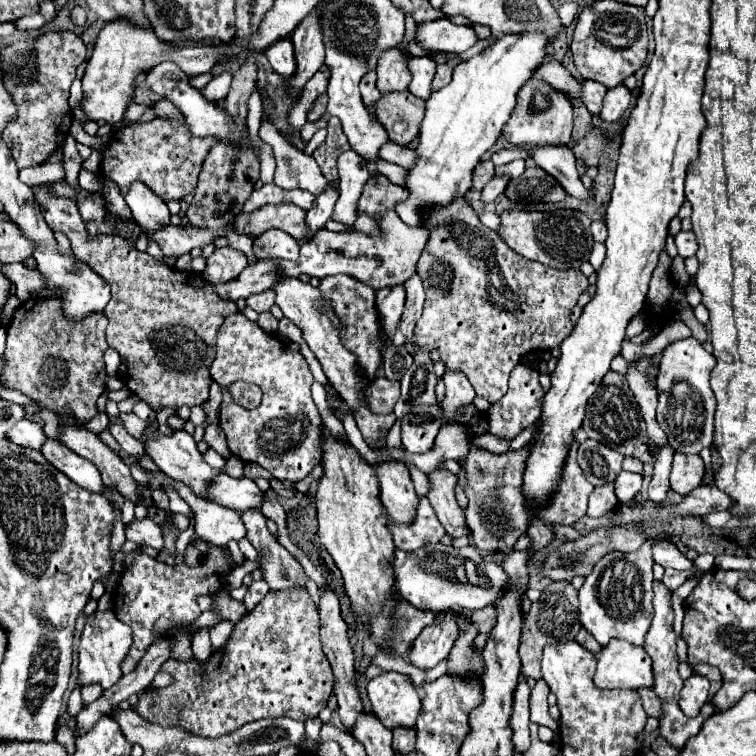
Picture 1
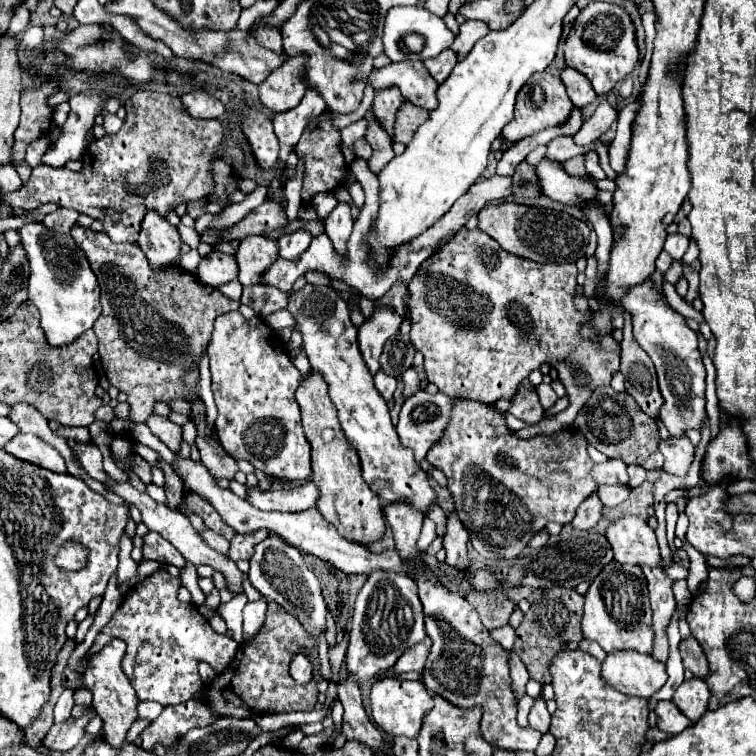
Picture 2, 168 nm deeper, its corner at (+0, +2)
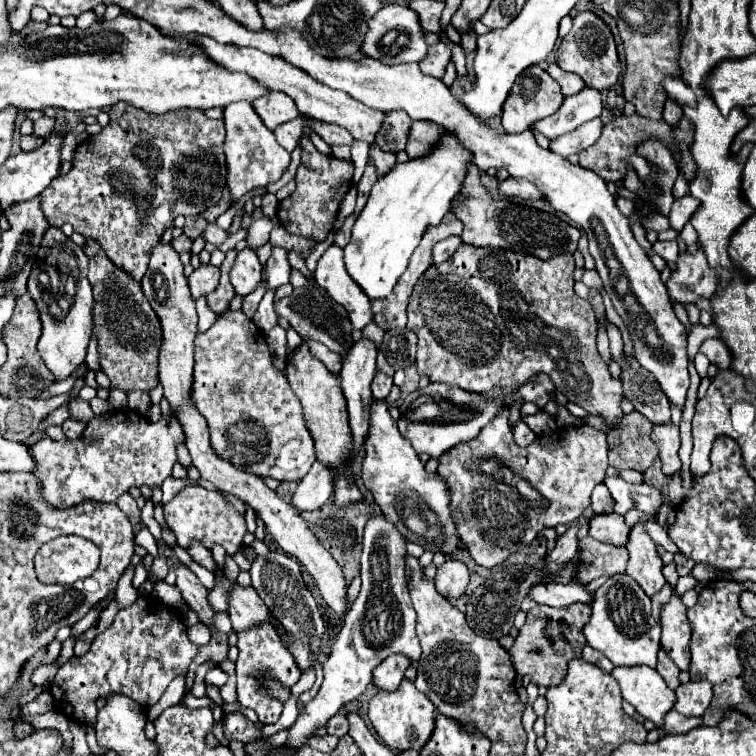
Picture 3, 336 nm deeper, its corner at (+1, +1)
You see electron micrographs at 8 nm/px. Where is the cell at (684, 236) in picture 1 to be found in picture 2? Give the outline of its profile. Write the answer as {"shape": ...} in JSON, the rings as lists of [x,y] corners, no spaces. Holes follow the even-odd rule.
{"shape":[[[670,234],[664,242],[664,250],[674,258],[674,260],[682,260],[684,252],[688,250],[688,242],[690,238],[682,236],[682,234]]]}

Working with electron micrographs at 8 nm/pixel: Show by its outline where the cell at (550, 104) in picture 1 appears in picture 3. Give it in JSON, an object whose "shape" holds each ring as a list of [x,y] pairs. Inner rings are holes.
{"shape":[[[531,65],[527,67],[527,71],[523,71],[519,75],[519,79],[515,81],[505,105],[503,105],[503,129],[505,133],[523,133],[527,129],[531,129],[539,119],[549,117],[551,113],[555,113],[563,103],[563,93],[559,83],[547,73],[543,71],[539,65]]]}

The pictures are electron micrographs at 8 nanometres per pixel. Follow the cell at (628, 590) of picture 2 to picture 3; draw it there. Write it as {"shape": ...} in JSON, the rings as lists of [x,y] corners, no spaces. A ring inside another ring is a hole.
{"shape":[[[627,573],[611,575],[593,595],[591,619],[583,627],[587,643],[613,665],[657,665],[661,627],[651,617],[651,599]]]}

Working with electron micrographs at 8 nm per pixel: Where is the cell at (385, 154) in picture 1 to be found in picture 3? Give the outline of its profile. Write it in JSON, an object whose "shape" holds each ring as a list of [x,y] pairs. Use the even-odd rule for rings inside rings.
{"shape":[[[315,121],[311,123],[315,133],[323,137],[323,141],[327,141],[329,145],[353,145],[353,137],[339,125],[331,125],[331,123],[323,123],[323,121]]]}

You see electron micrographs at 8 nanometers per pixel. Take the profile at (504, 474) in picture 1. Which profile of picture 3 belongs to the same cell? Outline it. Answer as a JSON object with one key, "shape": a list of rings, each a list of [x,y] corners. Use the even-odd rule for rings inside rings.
{"shape":[[[505,407],[483,431],[479,431],[475,439],[471,439],[471,443],[459,443],[459,447],[445,451],[439,457],[437,475],[449,487],[451,515],[457,525],[457,535],[479,565],[495,567],[501,565],[511,553],[529,545],[543,527],[555,527],[559,523],[569,525],[591,505],[593,487],[605,479],[605,471],[609,466],[607,453],[606,434],[585,424],[560,428],[549,435],[539,435],[533,445],[519,447],[511,437],[509,407]],[[485,459],[493,459],[499,469],[495,473],[483,473],[479,463]]]}

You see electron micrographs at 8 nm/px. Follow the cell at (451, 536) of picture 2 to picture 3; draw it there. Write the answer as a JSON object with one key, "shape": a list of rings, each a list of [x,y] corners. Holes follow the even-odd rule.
{"shape":[[[449,557],[435,575],[435,587],[445,597],[459,597],[465,593],[465,587],[469,583],[469,569],[463,561],[457,561],[455,557]]]}

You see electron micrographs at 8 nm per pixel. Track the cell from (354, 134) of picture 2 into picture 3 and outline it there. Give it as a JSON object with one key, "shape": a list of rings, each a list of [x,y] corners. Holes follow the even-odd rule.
{"shape":[[[185,35],[191,43],[195,43],[197,47],[203,47],[203,51],[207,53],[207,57],[215,63],[219,63],[221,67],[227,67],[231,71],[237,73],[245,73],[251,79],[255,79],[261,87],[267,89],[277,89],[283,91],[287,95],[291,95],[291,99],[295,99],[299,113],[305,113],[313,119],[319,119],[323,123],[337,123],[341,127],[345,127],[355,139],[359,141],[371,141],[375,139],[375,133],[379,131],[381,123],[383,123],[383,111],[375,111],[369,109],[367,105],[355,101],[351,95],[331,89],[319,81],[315,81],[311,75],[307,75],[303,69],[287,63],[285,59],[279,59],[279,55],[267,55],[259,49],[253,47],[235,47],[235,45],[221,45],[215,43],[213,39],[207,39],[205,35]]]}

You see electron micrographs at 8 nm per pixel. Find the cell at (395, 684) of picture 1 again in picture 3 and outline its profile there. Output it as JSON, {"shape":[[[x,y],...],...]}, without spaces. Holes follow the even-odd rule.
{"shape":[[[403,679],[403,683],[399,685],[397,691],[379,691],[371,701],[369,701],[369,719],[373,729],[377,731],[379,739],[397,751],[403,749],[421,749],[423,743],[429,741],[433,727],[435,727],[435,707],[433,703],[421,693],[417,691],[417,687],[409,681]]]}

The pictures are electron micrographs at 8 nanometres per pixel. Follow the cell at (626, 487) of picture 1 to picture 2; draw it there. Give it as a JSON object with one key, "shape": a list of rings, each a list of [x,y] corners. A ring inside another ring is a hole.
{"shape":[[[598,486],[596,494],[606,508],[612,508],[622,504],[630,496],[630,490],[626,486]]]}

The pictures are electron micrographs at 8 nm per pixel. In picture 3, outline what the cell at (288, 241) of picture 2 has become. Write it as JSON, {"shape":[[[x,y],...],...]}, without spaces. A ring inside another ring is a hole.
{"shape":[[[273,247],[271,257],[265,263],[267,269],[267,287],[277,289],[283,283],[289,283],[291,265],[289,265],[289,251],[281,247]]]}

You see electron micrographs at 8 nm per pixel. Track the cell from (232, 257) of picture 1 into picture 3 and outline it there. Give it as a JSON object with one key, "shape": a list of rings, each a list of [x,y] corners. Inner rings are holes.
{"shape":[[[207,263],[201,265],[199,269],[193,271],[193,275],[189,277],[189,287],[191,287],[191,295],[197,299],[201,295],[211,293],[213,289],[217,289],[219,285],[219,277],[221,277],[221,269]]]}

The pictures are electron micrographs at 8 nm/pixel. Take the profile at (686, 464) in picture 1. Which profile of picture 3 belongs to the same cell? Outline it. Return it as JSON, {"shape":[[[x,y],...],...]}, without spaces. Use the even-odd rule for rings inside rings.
{"shape":[[[673,423],[667,425],[655,425],[651,433],[653,443],[659,449],[659,459],[663,461],[663,473],[667,477],[681,471],[681,459],[679,459],[679,427]]]}

